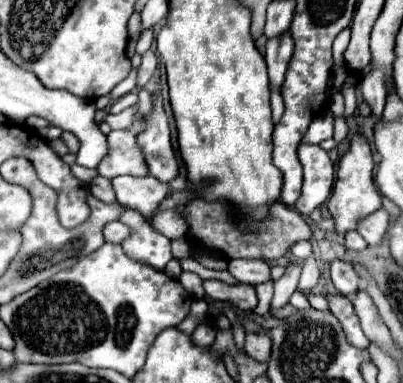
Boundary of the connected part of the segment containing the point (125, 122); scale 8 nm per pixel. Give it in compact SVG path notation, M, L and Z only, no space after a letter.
M137 104L129 106L127 110L123 110L121 114L107 114L105 122L113 128L113 130L127 130L129 124L133 124L133 112L137 112Z

